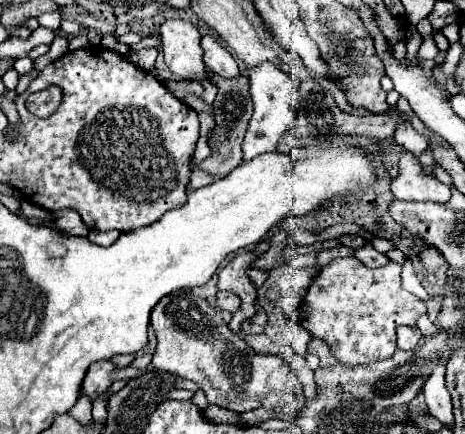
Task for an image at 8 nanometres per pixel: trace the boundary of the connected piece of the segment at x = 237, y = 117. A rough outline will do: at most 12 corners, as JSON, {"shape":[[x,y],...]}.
{"shape":[[210,75],[218,93],[210,155],[198,167],[220,179],[242,163],[252,117],[246,77]]}

